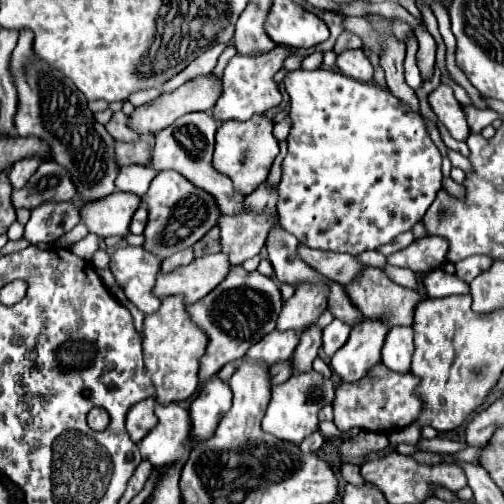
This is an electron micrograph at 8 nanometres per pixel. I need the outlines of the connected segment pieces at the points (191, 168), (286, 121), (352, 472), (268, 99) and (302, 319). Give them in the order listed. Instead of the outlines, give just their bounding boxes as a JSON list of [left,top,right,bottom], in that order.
[[152,112,244,214],[274,116,290,142],[340,464,364,484],[212,46,290,122],[278,284,326,332]]

